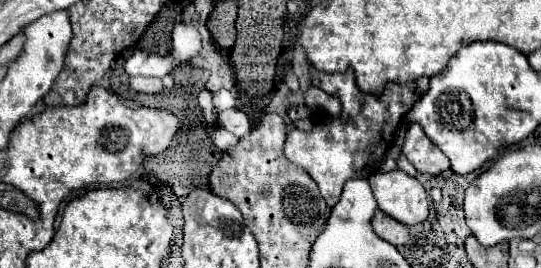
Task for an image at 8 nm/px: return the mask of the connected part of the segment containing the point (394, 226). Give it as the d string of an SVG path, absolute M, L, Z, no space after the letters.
M375 211L373 219L371 219L371 225L373 225L373 231L387 243L399 247L399 245L405 245L407 239L409 239L409 231L405 225L401 225L399 221L391 219L389 215L385 215L383 211Z

